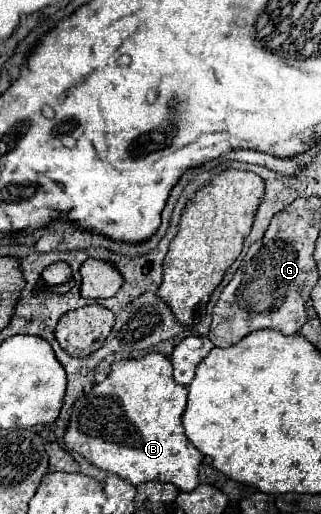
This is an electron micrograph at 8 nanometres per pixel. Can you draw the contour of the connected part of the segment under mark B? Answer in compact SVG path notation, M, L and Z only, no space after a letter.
M150 352L138 360L118 360L112 364L112 372L104 382L94 384L88 392L82 392L70 414L70 424L64 434L64 442L70 450L84 456L90 464L98 466L100 470L112 472L134 486L160 480L172 482L180 490L194 490L198 482L198 470L202 464L202 454L190 444L182 428L182 414L186 406L188 390L174 382L172 378L172 364L166 356L158 352Z

